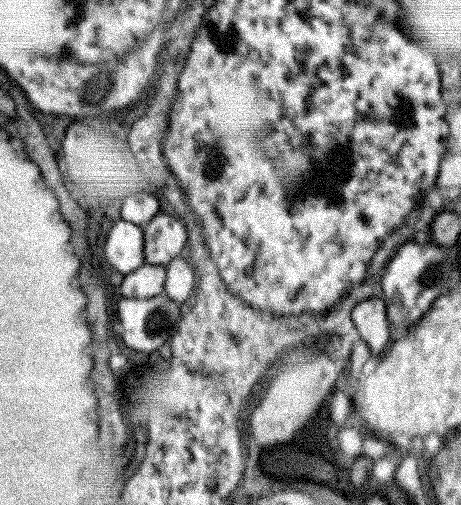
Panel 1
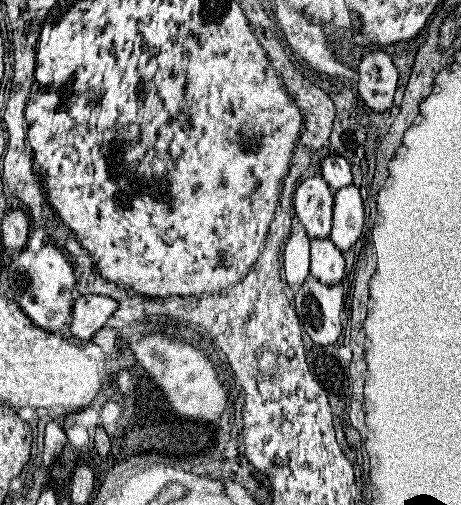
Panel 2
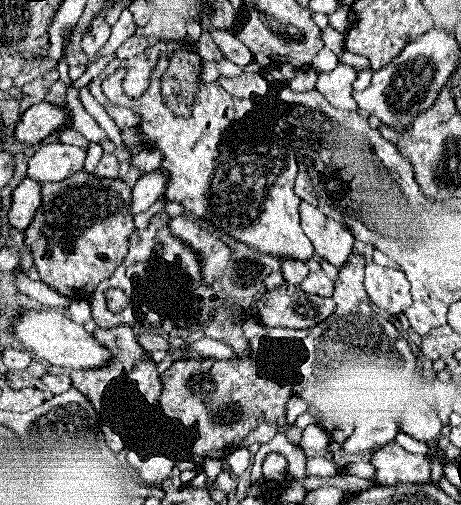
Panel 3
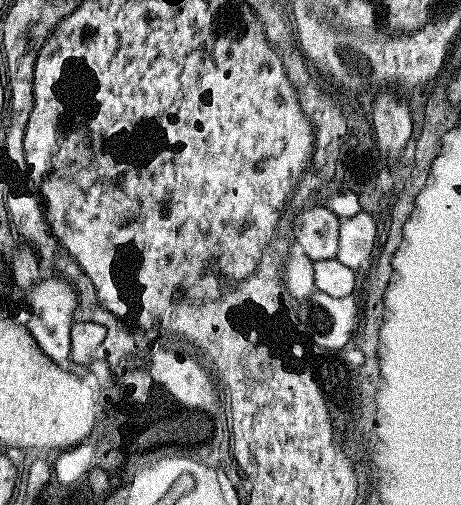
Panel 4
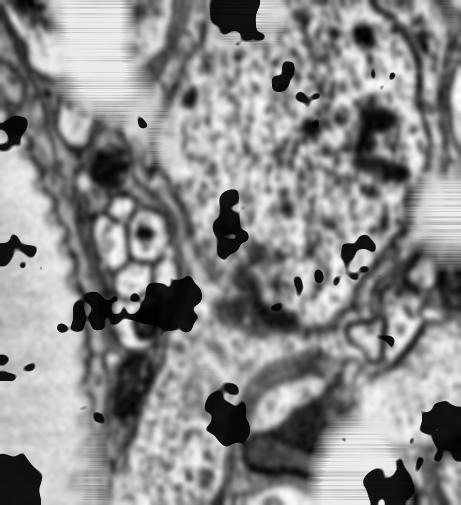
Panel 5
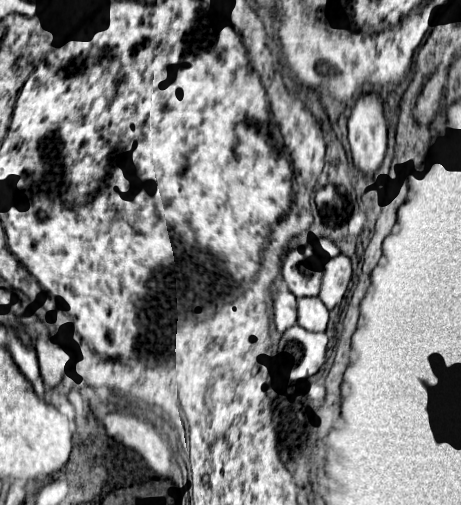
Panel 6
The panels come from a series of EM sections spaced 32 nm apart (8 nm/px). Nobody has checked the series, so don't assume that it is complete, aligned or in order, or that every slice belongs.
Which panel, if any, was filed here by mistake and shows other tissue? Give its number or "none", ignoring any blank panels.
3

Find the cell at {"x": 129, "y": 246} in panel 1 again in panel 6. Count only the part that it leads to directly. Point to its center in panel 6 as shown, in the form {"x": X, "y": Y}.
{"x": 338, "y": 274}

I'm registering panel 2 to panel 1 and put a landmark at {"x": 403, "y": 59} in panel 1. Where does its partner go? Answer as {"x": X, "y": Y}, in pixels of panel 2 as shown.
{"x": 68, "y": 39}

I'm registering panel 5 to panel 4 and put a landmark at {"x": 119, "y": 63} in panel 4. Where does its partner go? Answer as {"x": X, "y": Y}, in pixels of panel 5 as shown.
{"x": 332, "y": 62}

